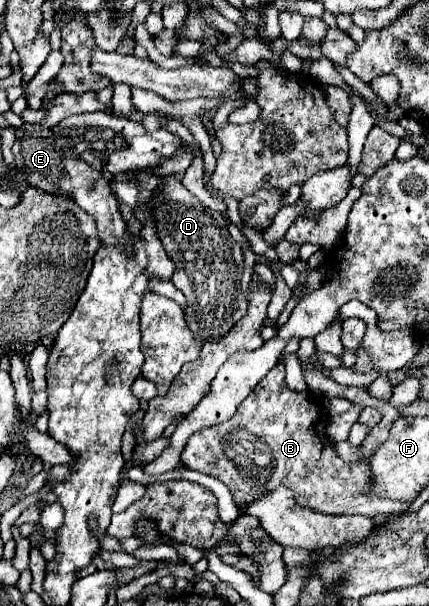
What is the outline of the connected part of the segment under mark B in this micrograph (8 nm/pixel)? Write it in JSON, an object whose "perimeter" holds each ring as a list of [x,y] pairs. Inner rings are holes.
{"perimeter":[[[276,363],[248,399],[238,405],[236,415],[192,435],[180,459],[186,467],[212,477],[220,471],[220,475],[230,481],[226,485],[232,489],[236,503],[244,501],[244,497],[266,493],[284,481],[284,485],[292,485],[296,499],[302,505],[308,505],[318,513],[358,513],[374,517],[404,511],[408,505],[368,497],[368,465],[344,463],[336,455],[336,445],[328,441],[324,433],[326,419],[328,413],[322,401],[318,401],[312,393],[290,391],[284,383],[284,363]],[[274,417],[282,417],[282,421]]]}

